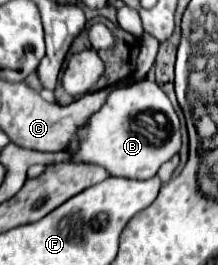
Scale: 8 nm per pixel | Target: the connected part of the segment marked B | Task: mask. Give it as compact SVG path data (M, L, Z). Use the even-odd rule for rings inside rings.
M142 81L134 83L132 87L112 91L108 95L108 101L104 103L104 109L92 115L90 123L78 133L76 147L72 145L72 159L74 161L86 161L106 167L114 177L128 177L128 179L148 179L154 177L162 163L166 163L174 153L180 151L180 121L178 115L166 97L166 93L154 83L154 81Z

